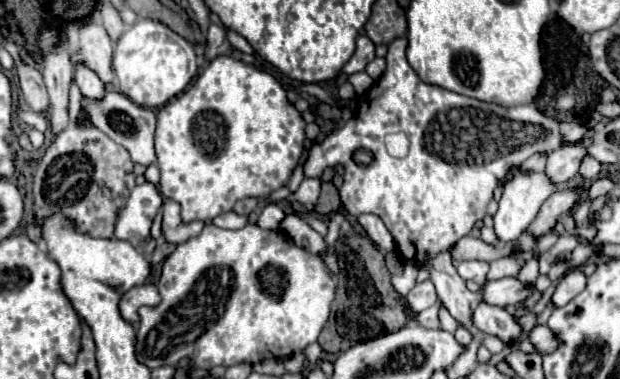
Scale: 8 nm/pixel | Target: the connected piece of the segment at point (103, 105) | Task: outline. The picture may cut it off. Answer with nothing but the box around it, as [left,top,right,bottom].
[81,90,155,166]

